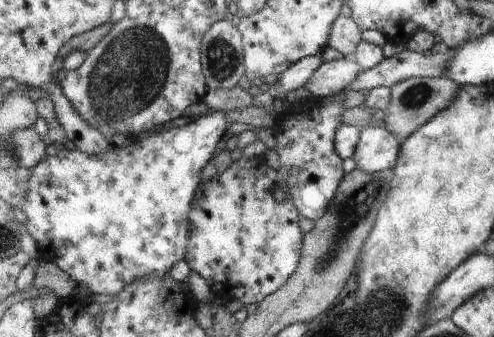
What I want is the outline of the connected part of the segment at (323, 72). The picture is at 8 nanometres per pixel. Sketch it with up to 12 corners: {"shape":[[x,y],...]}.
{"shape":[[353,57],[322,62],[303,87],[317,98],[344,92],[362,67]]}

